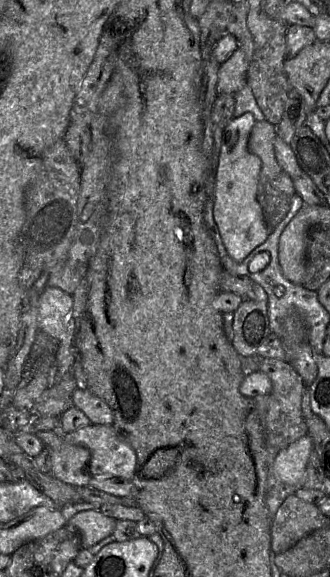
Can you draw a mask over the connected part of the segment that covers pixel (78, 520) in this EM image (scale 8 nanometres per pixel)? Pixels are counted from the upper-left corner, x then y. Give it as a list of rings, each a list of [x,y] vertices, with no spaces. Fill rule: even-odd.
[[[87,510],[71,517],[68,526],[77,532],[82,549],[89,549],[112,535],[116,521],[99,511]]]

